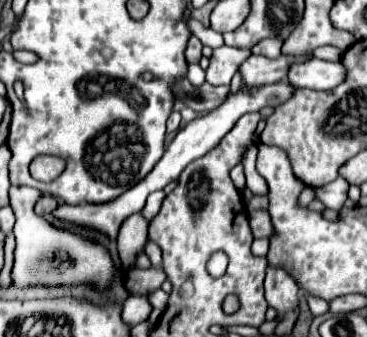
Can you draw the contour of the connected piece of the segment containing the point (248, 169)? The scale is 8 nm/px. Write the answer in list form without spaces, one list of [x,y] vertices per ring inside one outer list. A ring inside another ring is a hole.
[[[251,145],[247,149],[247,153],[245,153],[245,159],[242,160],[246,177],[246,187],[255,195],[267,195],[269,193],[267,183],[265,183],[265,179],[256,170],[257,153],[258,147]]]

